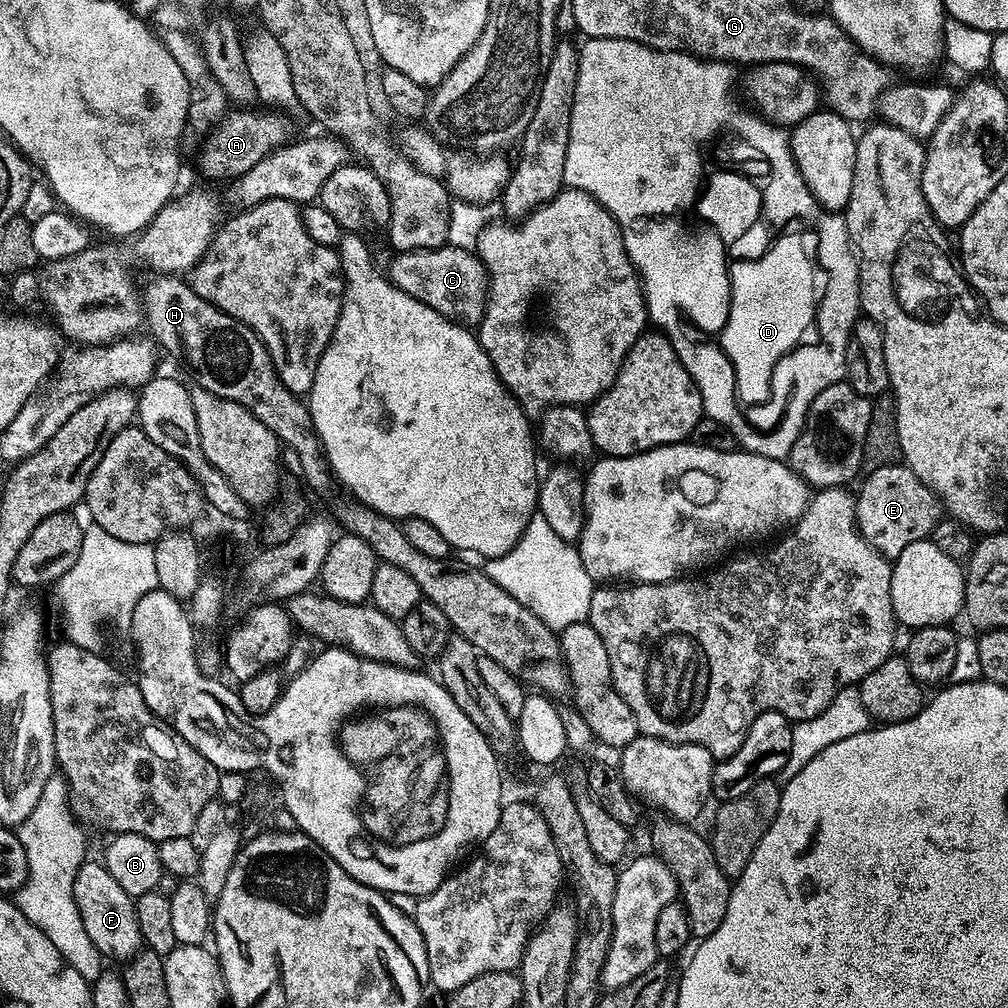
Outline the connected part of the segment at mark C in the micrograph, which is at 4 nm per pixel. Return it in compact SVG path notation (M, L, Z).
M445 246L401 252L393 257L386 275L397 288L410 294L410 298L418 298L418 302L430 306L447 320L465 326L479 325L488 303L489 279L488 271L475 251Z

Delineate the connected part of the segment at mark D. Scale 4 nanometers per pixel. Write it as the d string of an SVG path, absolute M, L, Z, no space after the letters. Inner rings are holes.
M784 240L766 257L756 260L741 258L732 264L735 267L734 307L724 323L721 344L726 346L728 361L732 363L736 375L736 394L739 403L744 406L764 404L772 396L772 371L775 370L776 363L780 359L781 363L805 339L806 333L811 329L814 318L811 311L811 275L804 254L797 248L794 240Z

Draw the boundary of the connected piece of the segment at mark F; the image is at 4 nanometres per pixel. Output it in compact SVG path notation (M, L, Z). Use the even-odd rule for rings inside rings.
M85 859L74 880L74 900L82 914L82 922L86 926L86 934L90 934L90 942L98 946L100 955L109 961L127 962L135 958L145 947L142 930L138 924L136 901L114 882L107 868L99 859Z

